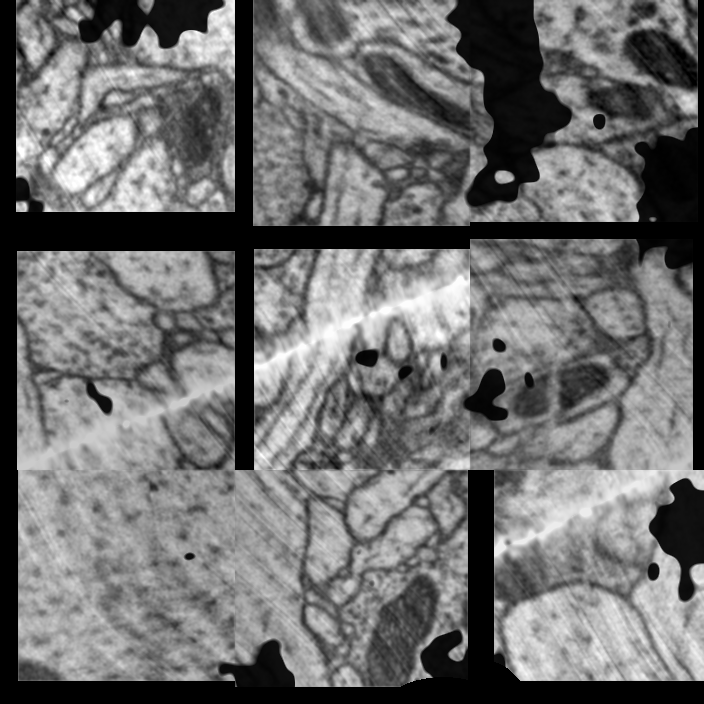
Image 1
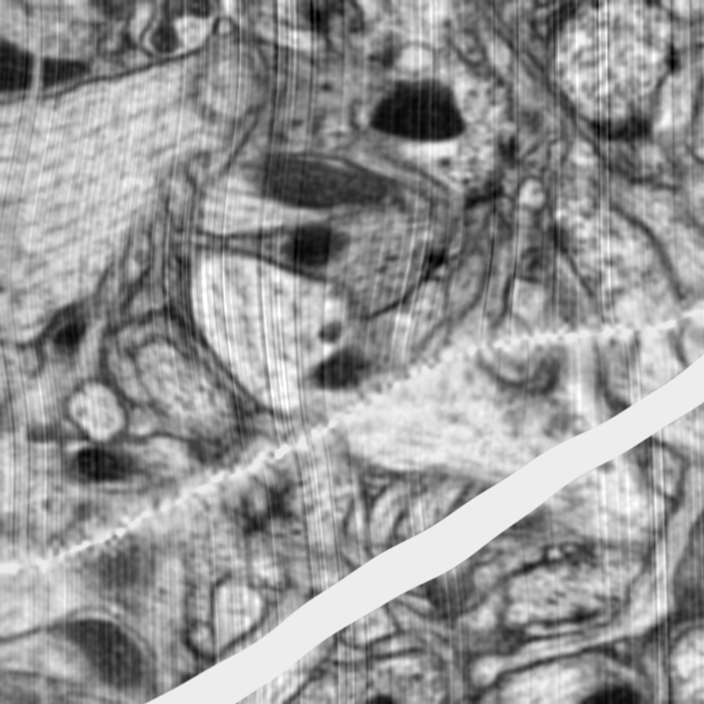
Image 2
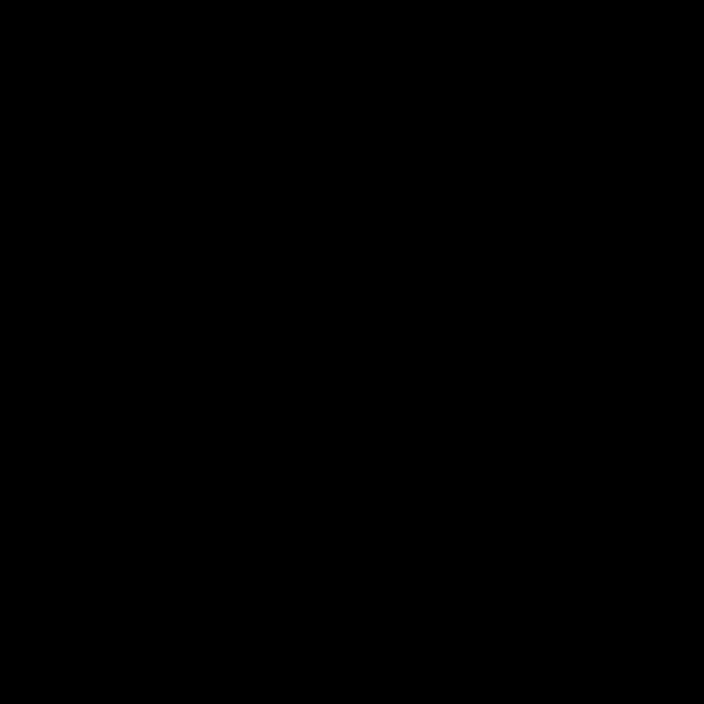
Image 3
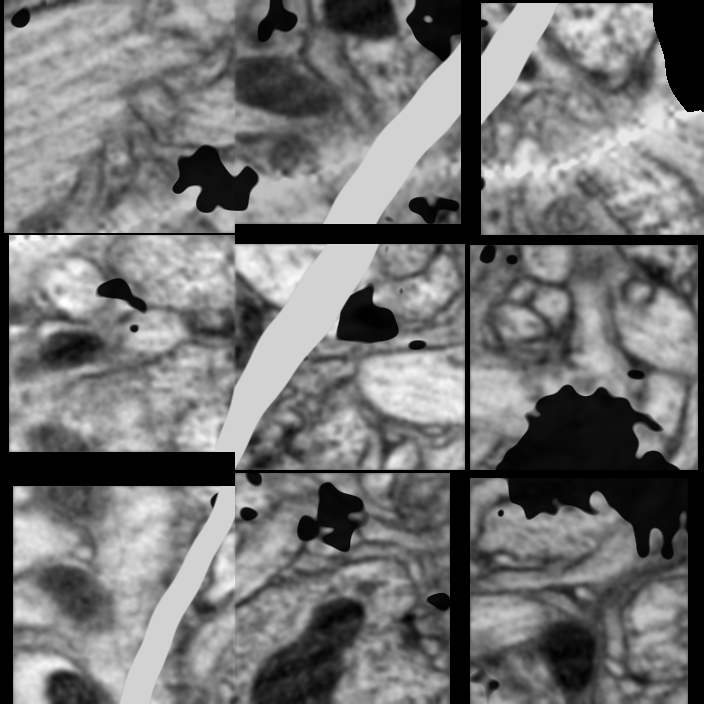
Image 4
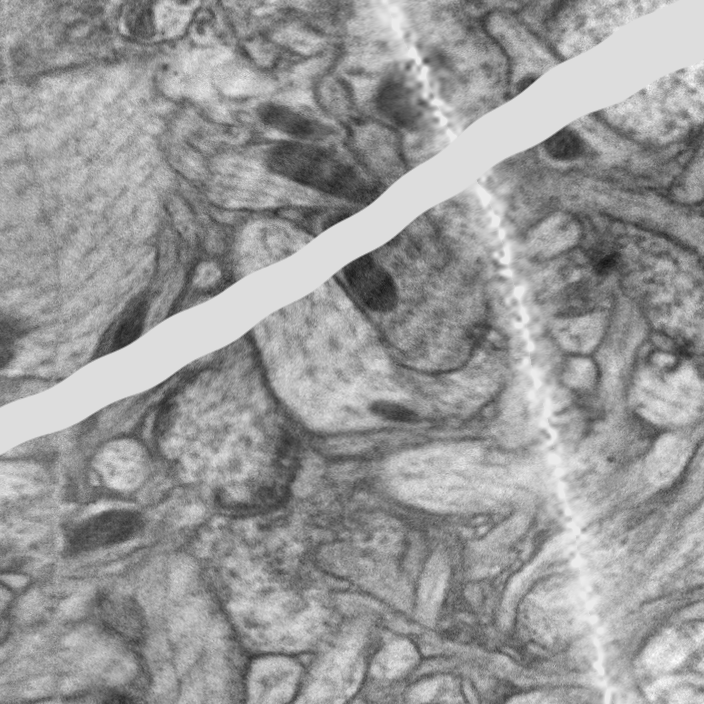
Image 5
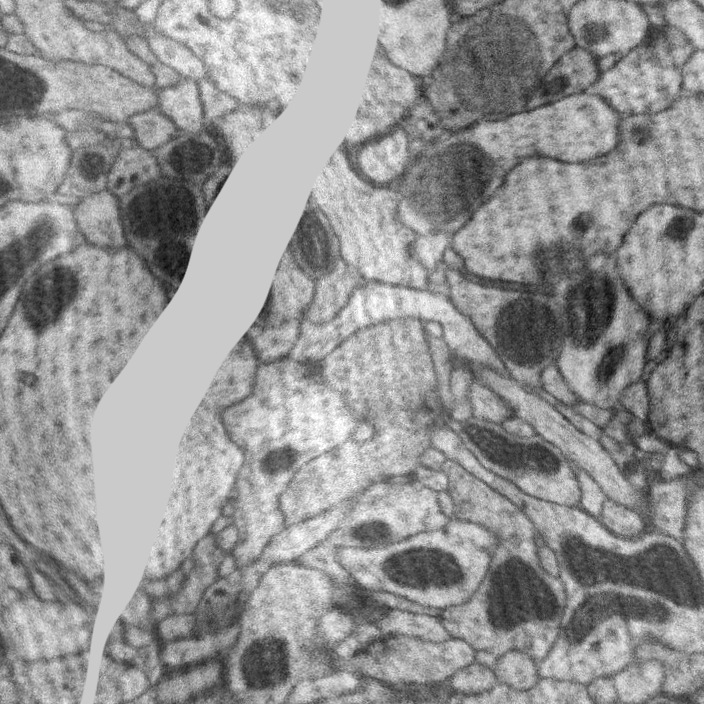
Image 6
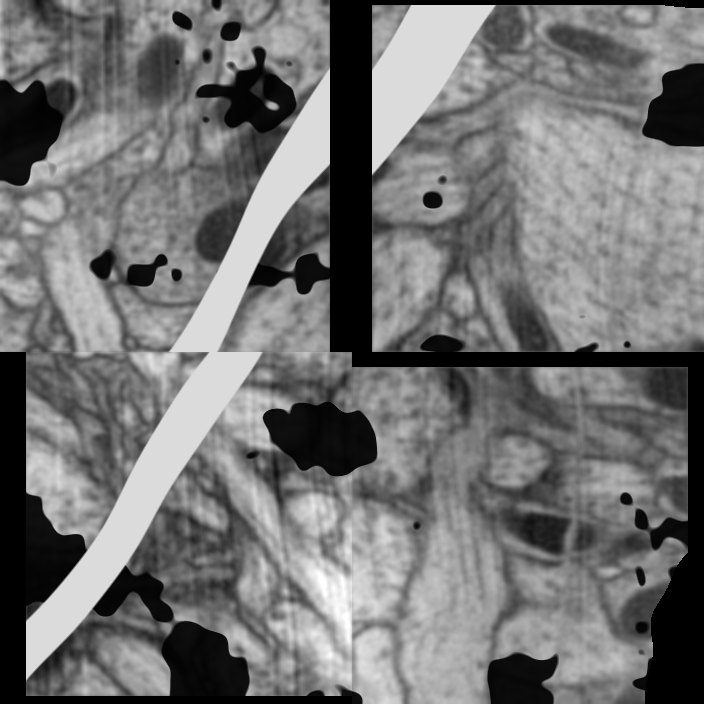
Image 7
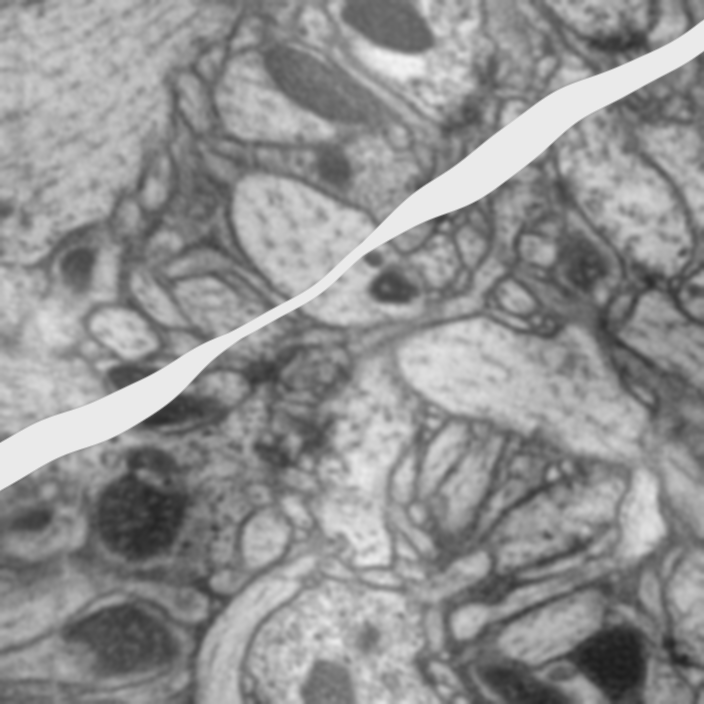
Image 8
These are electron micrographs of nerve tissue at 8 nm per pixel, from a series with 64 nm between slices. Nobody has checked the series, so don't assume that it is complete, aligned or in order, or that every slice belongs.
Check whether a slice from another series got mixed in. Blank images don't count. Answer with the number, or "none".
6

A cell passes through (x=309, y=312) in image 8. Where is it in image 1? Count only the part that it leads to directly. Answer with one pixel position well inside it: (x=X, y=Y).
(x=592, y=201)

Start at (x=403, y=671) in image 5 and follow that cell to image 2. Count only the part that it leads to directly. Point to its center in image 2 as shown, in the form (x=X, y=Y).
(x=316, y=505)

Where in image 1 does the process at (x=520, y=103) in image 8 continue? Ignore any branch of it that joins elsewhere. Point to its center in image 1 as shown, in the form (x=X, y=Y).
(x=386, y=156)

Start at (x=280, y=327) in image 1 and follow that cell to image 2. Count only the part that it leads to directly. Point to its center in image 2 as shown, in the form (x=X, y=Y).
(x=408, y=324)

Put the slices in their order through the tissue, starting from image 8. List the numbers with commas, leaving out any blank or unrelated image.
8, 2, 4, 5, 7, 1

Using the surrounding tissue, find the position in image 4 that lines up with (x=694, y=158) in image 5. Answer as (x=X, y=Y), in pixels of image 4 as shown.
(x=643, y=88)

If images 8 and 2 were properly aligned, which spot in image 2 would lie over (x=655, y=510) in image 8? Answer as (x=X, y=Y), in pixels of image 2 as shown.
(x=668, y=590)

